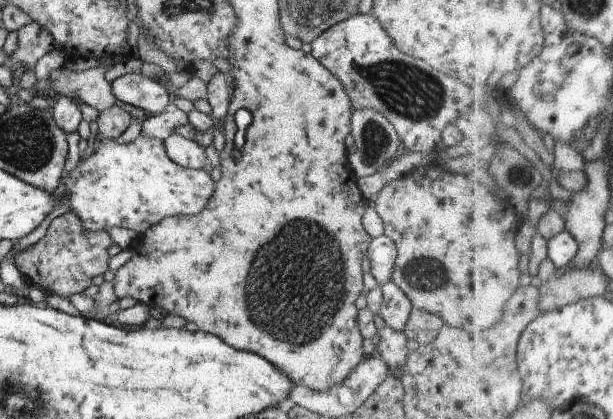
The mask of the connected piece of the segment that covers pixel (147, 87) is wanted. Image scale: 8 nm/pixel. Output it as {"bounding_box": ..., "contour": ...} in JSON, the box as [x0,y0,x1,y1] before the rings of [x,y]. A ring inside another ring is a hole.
{"bounding_box":[110,73,171,114],"contour":[[[140,73],[121,75],[112,80],[110,85],[117,100],[137,106],[149,114],[161,114],[170,106],[171,100],[166,90]]]}

